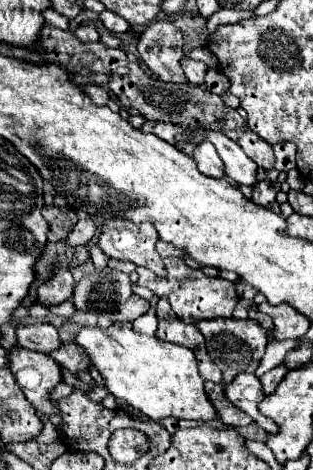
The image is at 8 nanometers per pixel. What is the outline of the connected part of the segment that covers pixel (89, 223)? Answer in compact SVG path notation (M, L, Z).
M81 217L77 221L77 225L73 227L71 235L67 237L67 243L73 245L73 247L79 247L79 245L85 245L87 241L91 241L97 233L97 223L93 217Z

